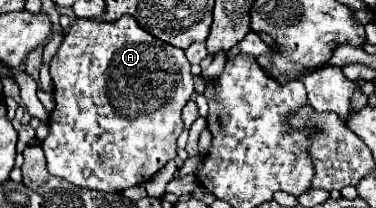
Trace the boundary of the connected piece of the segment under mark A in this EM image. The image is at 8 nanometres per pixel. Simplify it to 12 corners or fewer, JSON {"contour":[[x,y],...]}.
{"contour":[[78,18],[50,62],[48,170],[122,192],[176,158],[182,48]]}

